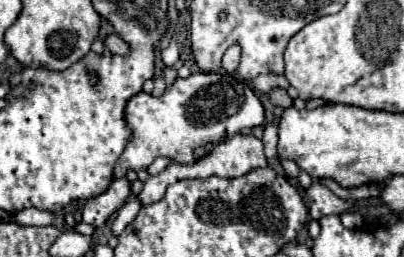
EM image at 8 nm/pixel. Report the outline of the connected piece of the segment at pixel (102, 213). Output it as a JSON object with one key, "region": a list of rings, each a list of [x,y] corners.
{"region":[[[113,179],[111,187],[99,195],[93,197],[85,203],[81,215],[83,215],[83,223],[89,223],[93,227],[103,227],[111,215],[125,205],[127,197],[129,197],[129,181],[127,179]]]}

